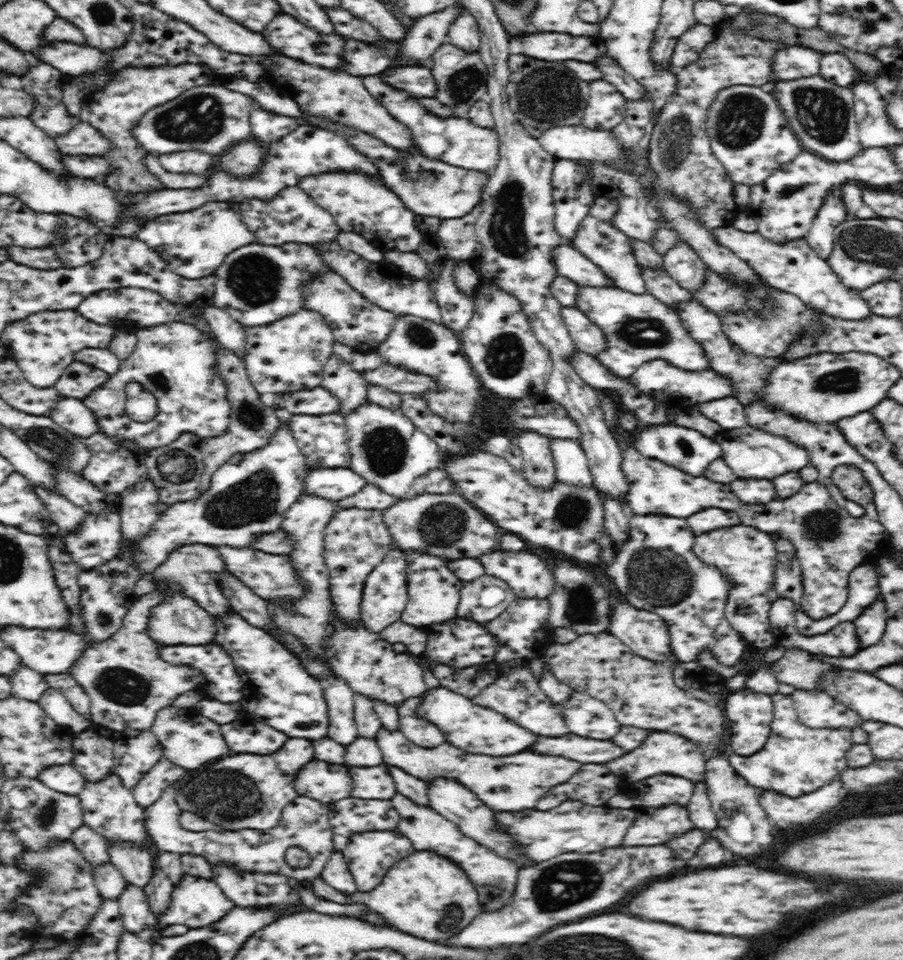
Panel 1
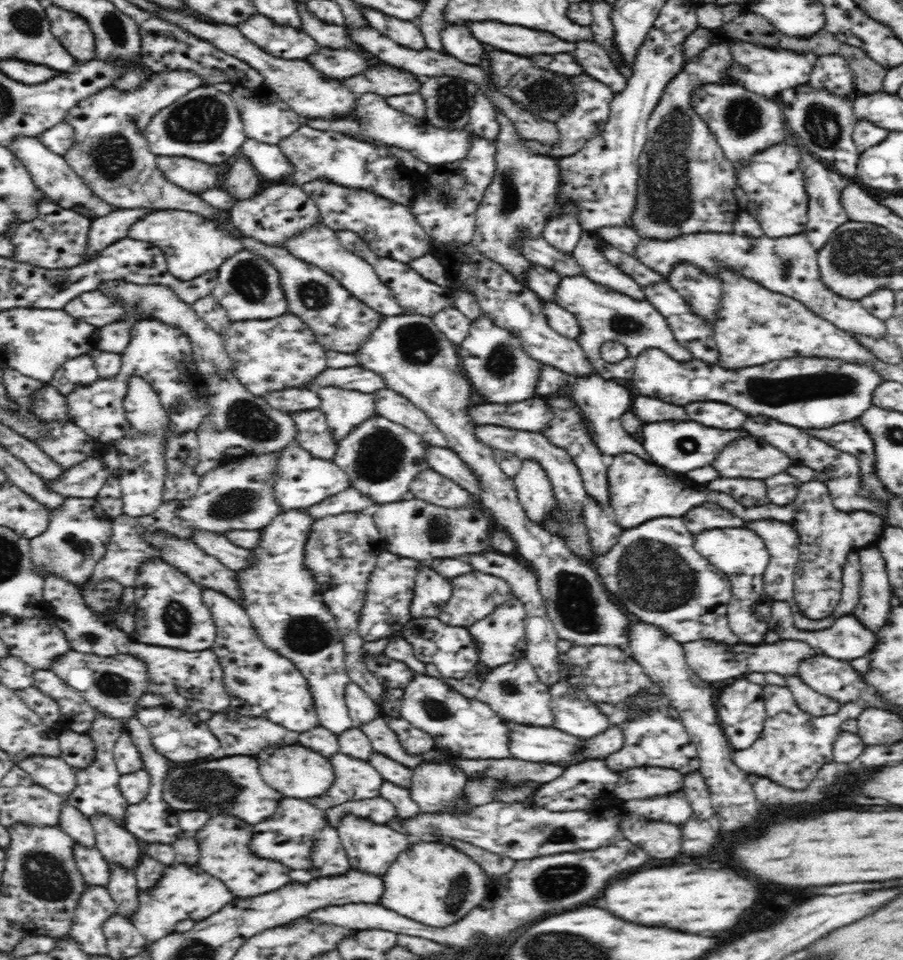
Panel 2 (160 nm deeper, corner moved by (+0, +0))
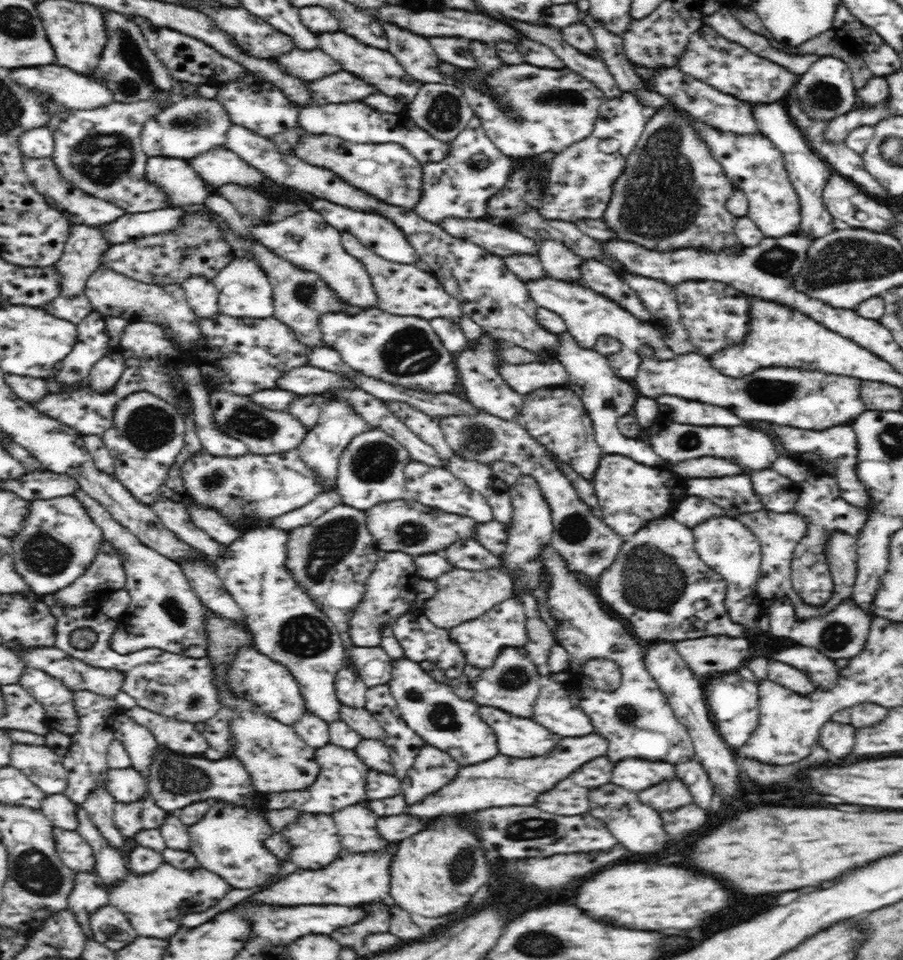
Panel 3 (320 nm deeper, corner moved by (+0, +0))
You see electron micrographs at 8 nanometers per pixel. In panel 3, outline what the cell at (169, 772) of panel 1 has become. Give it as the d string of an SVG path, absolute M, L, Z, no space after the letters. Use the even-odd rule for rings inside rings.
M134 767L110 769L107 774L107 790L116 804L124 805L143 800L147 792L147 784Z

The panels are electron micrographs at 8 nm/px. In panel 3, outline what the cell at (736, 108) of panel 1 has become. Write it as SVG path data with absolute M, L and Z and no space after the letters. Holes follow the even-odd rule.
M631 64L638 77L648 81L658 94L670 99L676 108L682 110L682 112L686 111L699 122L709 124L722 132L731 132L738 135L759 133L756 121L754 121L756 103L746 102L731 94L720 92L717 88L712 88L712 86L682 73L677 67L654 70L653 72L648 68Z

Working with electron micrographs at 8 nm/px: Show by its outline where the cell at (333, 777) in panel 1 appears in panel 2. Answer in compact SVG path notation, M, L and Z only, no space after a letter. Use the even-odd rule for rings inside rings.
M298 744L290 746L270 746L258 752L258 764L262 778L278 792L294 798L312 798L327 793L330 785L334 782L334 771L330 759L322 756L308 747Z

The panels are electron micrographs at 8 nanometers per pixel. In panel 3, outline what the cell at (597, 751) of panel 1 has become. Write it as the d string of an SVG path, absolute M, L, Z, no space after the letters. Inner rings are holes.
M477 706L481 719L492 727L496 735L497 747L506 756L532 758L544 756L558 744L558 736L530 718L512 716L499 708Z

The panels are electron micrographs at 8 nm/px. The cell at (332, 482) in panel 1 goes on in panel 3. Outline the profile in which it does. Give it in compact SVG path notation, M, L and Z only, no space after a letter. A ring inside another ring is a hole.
M297 448L280 454L255 455L248 452L235 457L212 455L202 450L188 457L181 468L184 488L190 498L197 504L214 509L232 524L239 524L238 516L242 512L249 514L252 521L267 523L308 504L322 492L321 478L316 476L302 462Z

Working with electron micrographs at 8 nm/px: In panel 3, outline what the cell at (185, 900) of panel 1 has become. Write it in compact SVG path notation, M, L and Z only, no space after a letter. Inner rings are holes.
M164 862L145 875L130 871L125 879L107 887L109 904L125 914L140 936L161 939L170 938L182 926L182 916L214 906L230 890L230 884L214 872L206 872L204 868L184 872Z

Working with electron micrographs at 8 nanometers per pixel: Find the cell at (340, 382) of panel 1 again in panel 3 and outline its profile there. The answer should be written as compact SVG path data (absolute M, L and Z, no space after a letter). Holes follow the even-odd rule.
M326 391L313 395L319 408L318 422L307 432L303 441L297 446L301 459L321 478L326 492L336 486L337 470L340 454L348 443L361 432L369 429L367 422L349 406L345 400L338 400L330 392Z

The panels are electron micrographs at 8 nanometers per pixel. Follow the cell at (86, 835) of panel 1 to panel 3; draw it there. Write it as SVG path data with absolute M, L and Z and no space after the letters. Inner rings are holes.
M62 794L44 795L41 812L50 820L54 827L76 831L78 826L75 804Z

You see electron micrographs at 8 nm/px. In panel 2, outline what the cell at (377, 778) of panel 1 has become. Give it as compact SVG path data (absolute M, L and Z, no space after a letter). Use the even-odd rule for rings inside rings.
M338 751L329 756L334 782L327 793L308 802L324 811L346 802L376 798L382 775L368 761L357 759Z

